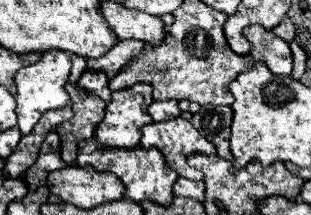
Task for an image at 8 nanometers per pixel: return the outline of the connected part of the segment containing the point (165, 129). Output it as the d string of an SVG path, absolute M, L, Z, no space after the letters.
M181 117L173 121L163 121L163 123L151 123L141 129L141 145L145 149L157 147L165 163L177 171L181 177L185 177L185 157L193 153L203 153L203 155L215 155L215 147L193 129L193 125Z

